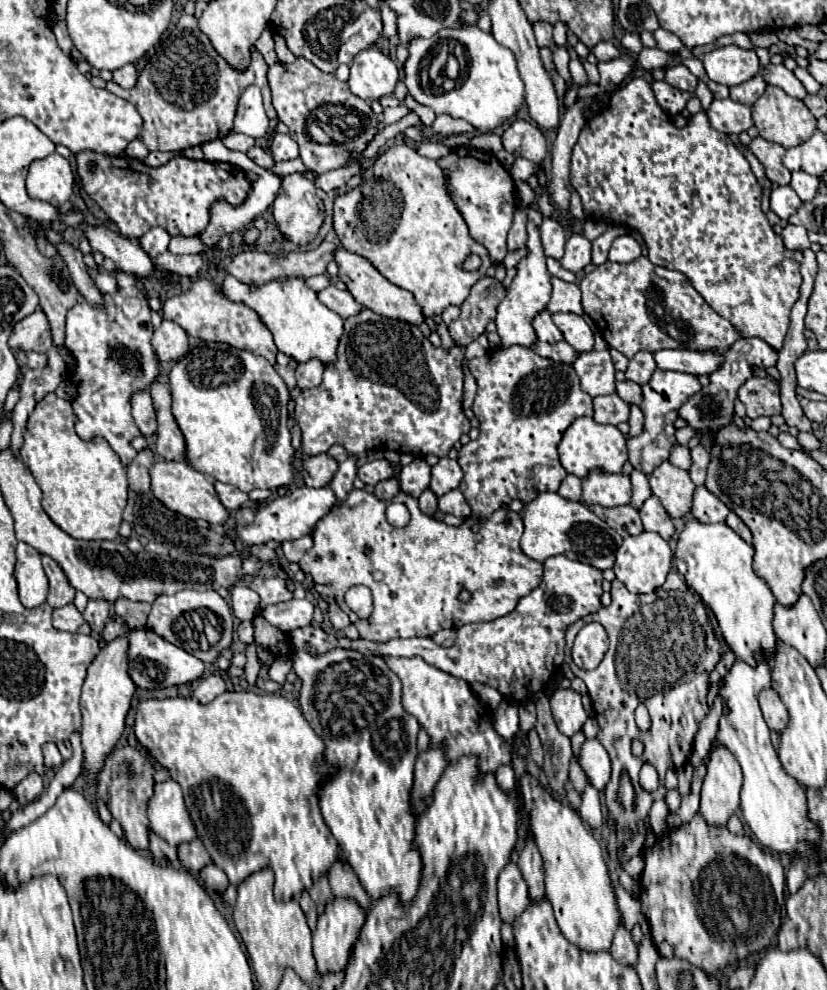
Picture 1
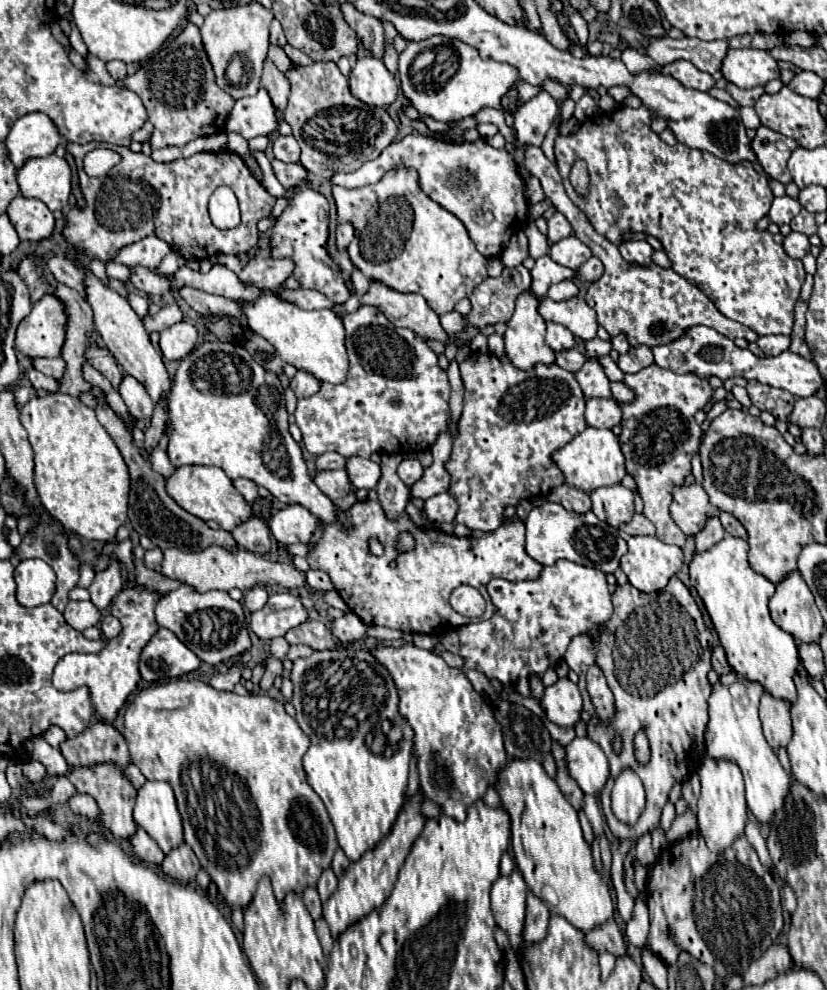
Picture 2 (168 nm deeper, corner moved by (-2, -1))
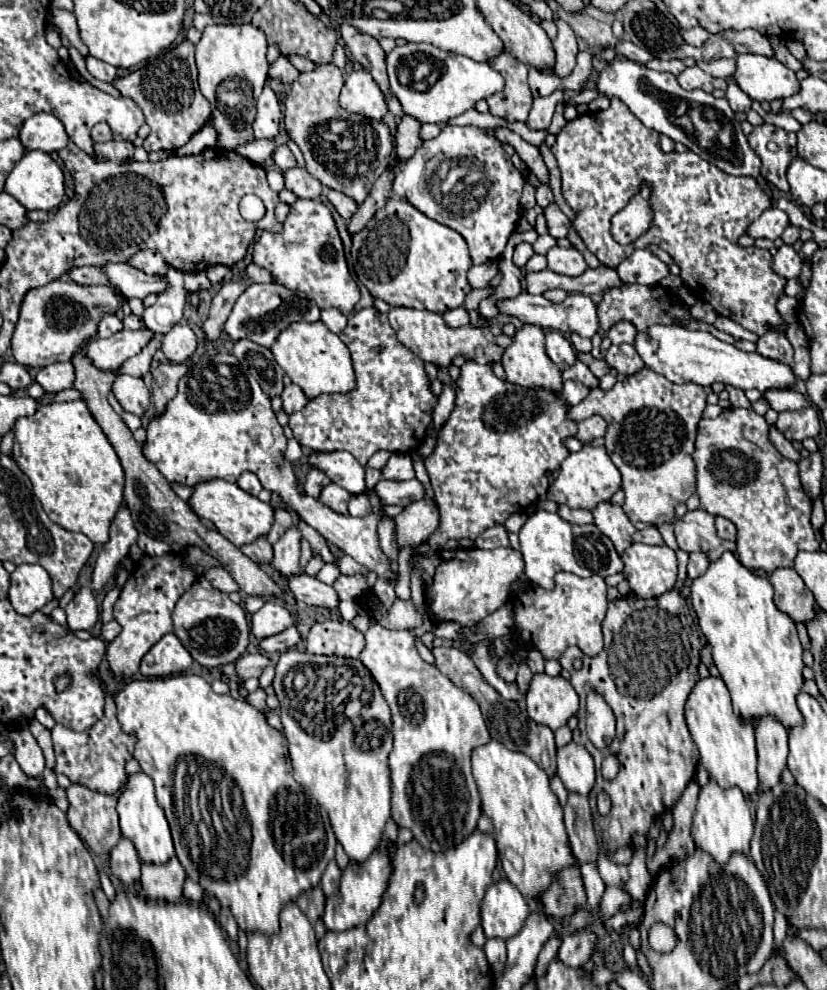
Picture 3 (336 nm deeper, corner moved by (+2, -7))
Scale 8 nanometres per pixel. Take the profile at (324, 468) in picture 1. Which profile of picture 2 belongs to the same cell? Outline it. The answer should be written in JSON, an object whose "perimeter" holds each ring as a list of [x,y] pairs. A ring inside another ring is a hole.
{"perimeter":[[[321,471],[315,475],[315,485],[331,499],[341,499],[353,491],[347,473],[341,471]]]}

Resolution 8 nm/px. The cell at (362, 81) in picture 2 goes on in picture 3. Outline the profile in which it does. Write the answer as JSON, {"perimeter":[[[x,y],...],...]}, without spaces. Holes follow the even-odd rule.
{"perimeter":[[[363,69],[353,71],[345,79],[339,103],[349,113],[359,113],[377,121],[381,121],[387,113],[383,91],[379,91],[379,85],[375,83],[375,79],[371,79],[371,73]]]}

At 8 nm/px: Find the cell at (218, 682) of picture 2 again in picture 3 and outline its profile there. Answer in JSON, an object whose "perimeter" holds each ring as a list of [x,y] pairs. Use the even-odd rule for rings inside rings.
{"perimeter":[[[255,653],[255,655],[243,655],[237,663],[235,663],[235,669],[237,669],[237,677],[241,681],[247,681],[251,677],[259,677],[261,671],[269,665],[269,659]]]}

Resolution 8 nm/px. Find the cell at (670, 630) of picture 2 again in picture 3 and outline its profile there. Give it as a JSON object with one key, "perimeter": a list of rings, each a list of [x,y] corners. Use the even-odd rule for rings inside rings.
{"perimeter":[[[665,593],[655,599],[641,599],[641,597],[619,597],[615,601],[609,601],[609,611],[603,621],[603,637],[605,637],[605,647],[597,657],[587,657],[579,647],[567,647],[559,659],[561,667],[571,673],[571,685],[581,697],[581,707],[577,711],[579,727],[573,731],[573,741],[583,745],[595,759],[597,767],[597,785],[589,793],[589,803],[591,807],[597,807],[595,799],[599,789],[605,791],[611,797],[611,813],[601,817],[595,813],[597,823],[603,829],[603,835],[607,835],[609,823],[619,821],[623,833],[617,843],[611,843],[611,849],[615,847],[627,847],[631,843],[633,833],[647,835],[651,823],[663,815],[665,809],[673,809],[681,793],[685,791],[687,783],[695,777],[697,765],[699,765],[699,749],[695,747],[695,741],[691,739],[691,733],[687,729],[685,721],[685,703],[695,687],[695,683],[701,679],[699,677],[699,663],[701,663],[701,639],[699,631],[689,615],[689,609],[685,605],[685,599],[679,593]],[[581,659],[583,667],[579,671],[573,669],[573,661]],[[585,685],[593,685],[597,693],[603,693],[605,701],[613,709],[617,717],[617,735],[613,743],[609,745],[609,751],[615,753],[621,761],[619,775],[613,781],[607,781],[601,775],[601,763],[607,757],[607,751],[599,751],[593,747],[593,743],[587,739],[585,733]]]}

